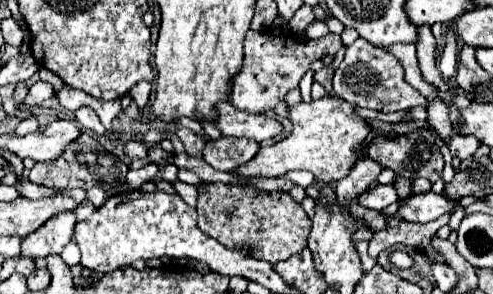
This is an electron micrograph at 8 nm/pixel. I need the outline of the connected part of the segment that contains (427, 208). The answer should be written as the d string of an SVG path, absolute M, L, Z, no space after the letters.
M429 191L403 199L399 207L399 217L413 223L429 223L445 213L453 213L457 207L459 203L449 201L445 195L437 195Z

